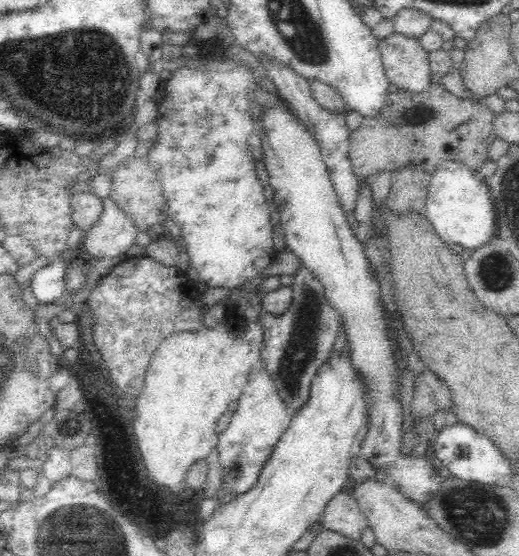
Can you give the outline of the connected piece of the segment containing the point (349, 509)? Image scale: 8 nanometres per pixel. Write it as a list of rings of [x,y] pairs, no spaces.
[[[347,489],[340,490],[329,499],[324,508],[324,517],[325,530],[345,533],[351,539],[361,539],[362,533],[368,527],[357,501]]]

